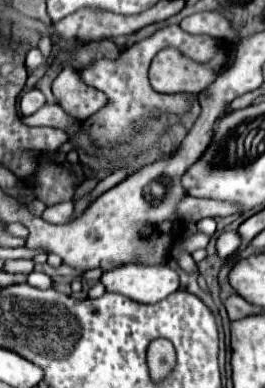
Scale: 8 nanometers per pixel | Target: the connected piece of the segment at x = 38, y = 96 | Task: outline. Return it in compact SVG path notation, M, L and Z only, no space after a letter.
M32 89L32 91L26 91L22 97L20 97L20 113L22 115L32 115L36 113L40 107L44 107L46 99L44 95L38 91L38 89Z

